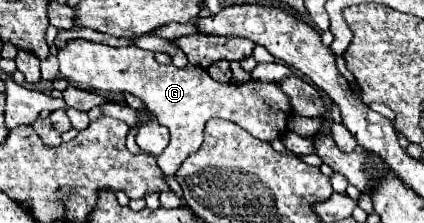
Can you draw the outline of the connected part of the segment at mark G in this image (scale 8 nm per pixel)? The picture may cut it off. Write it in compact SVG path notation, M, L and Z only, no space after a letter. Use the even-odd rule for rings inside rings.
M70 41L58 51L62 77L80 89L90 91L114 91L132 93L146 103L146 109L156 115L156 119L168 127L170 145L156 159L164 175L176 175L180 163L202 145L202 131L208 119L220 117L232 121L246 129L260 141L280 139L286 131L286 121L290 115L290 101L276 83L248 81L242 85L218 83L204 69L186 65L184 69L162 65L154 59L152 51L144 51L136 45L132 47L110 47L92 41Z

